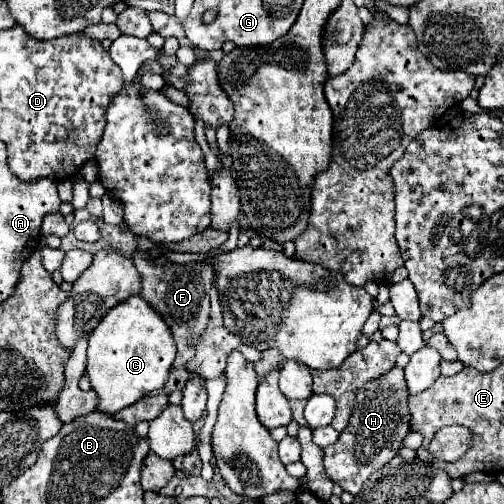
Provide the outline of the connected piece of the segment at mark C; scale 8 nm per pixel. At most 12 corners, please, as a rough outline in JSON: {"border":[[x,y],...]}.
{"border":[[141,295],[93,329],[87,377],[113,415],[159,391],[175,353]]}

